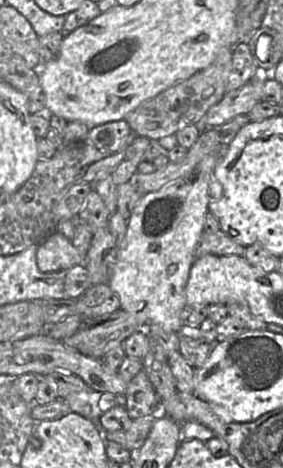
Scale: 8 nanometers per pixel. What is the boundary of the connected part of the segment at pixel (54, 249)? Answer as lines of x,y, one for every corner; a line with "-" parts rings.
55,231
38,245
36,258
42,272
51,272
85,265
85,256
74,247
70,239

